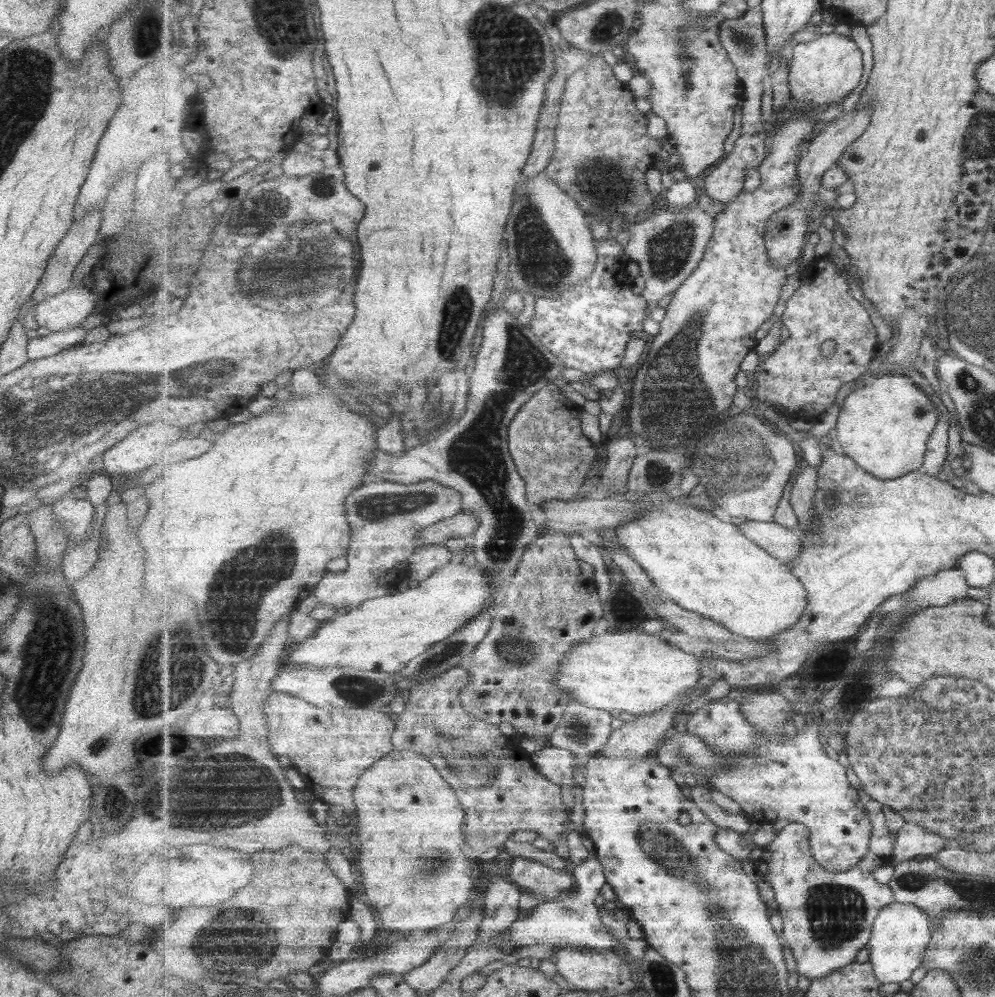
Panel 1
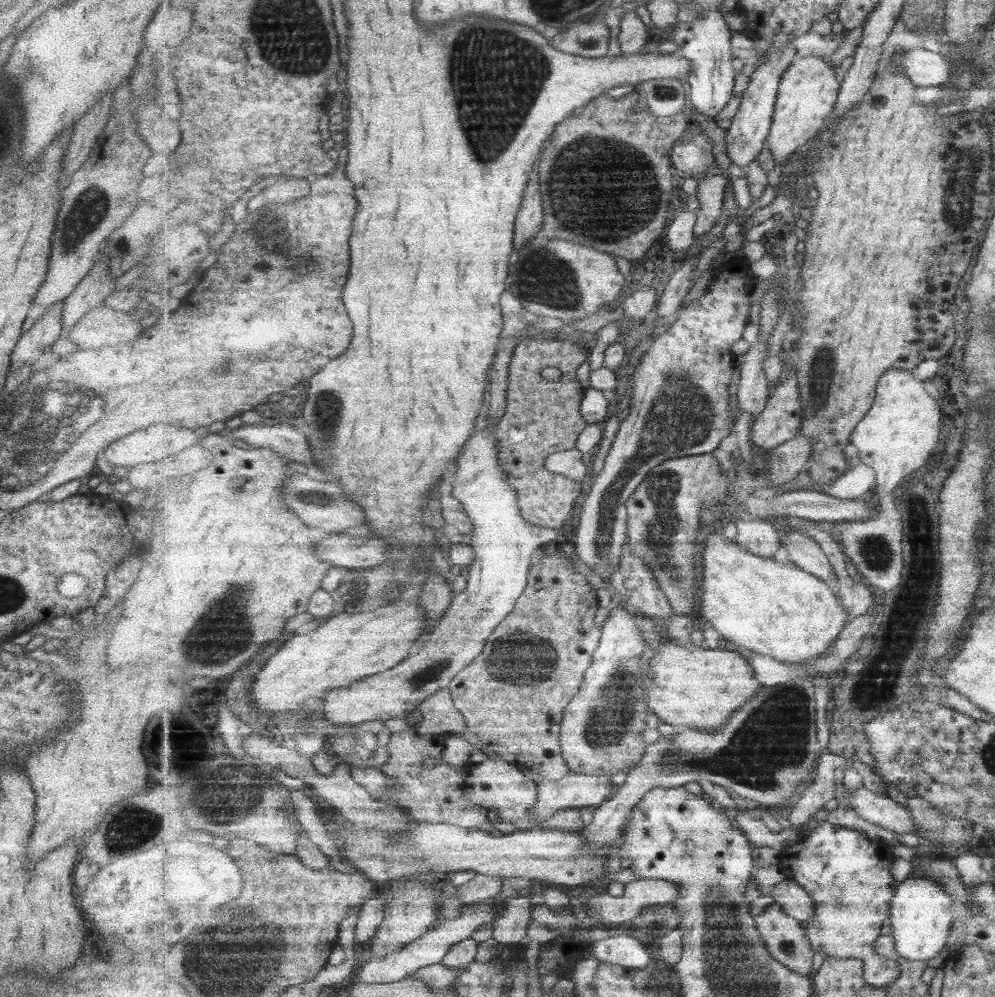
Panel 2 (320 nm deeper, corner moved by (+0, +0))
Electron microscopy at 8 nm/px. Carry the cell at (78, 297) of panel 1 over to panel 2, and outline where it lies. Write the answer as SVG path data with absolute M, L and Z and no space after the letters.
M98 306L79 319L69 332L68 339L80 350L117 346L135 340L135 336L141 332L137 324L145 324L145 317L133 320L126 312Z

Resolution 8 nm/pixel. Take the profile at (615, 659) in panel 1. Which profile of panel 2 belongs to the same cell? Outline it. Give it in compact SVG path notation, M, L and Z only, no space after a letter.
M662 639L659 650L649 662L649 670L645 670L645 690L647 690L647 704L651 704L651 710L661 723L673 727L685 725L700 731L715 731L727 725L733 712L741 706L745 706L751 700L751 694L755 696L761 690L759 680L755 678L755 672L749 661L743 657L738 650L710 650L706 646L694 648L689 644L677 644L672 639Z

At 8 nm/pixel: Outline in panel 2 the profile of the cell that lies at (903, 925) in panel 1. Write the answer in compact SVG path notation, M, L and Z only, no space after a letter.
M907 876L897 884L892 900L891 929L898 953L912 961L933 960L946 949L951 933L952 896L939 882L927 877Z

